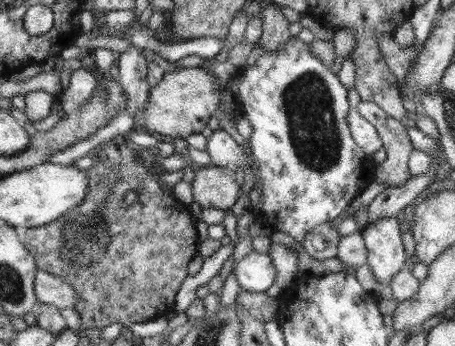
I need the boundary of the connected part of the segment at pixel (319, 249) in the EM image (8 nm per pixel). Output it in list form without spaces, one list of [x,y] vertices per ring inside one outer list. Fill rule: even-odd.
[[[332,222],[315,226],[302,240],[305,250],[311,258],[325,260],[336,257],[340,241],[338,228]]]

